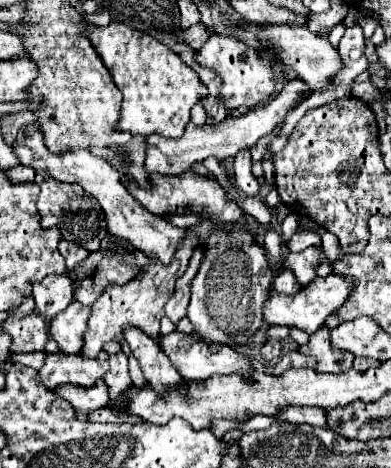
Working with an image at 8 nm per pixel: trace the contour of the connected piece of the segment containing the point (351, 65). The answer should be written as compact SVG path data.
M359 24L349 26L345 30L345 36L339 42L339 54L343 60L343 70L337 72L337 78L333 78L333 84L353 84L355 78L367 70L369 62L365 58L365 40L363 30Z

